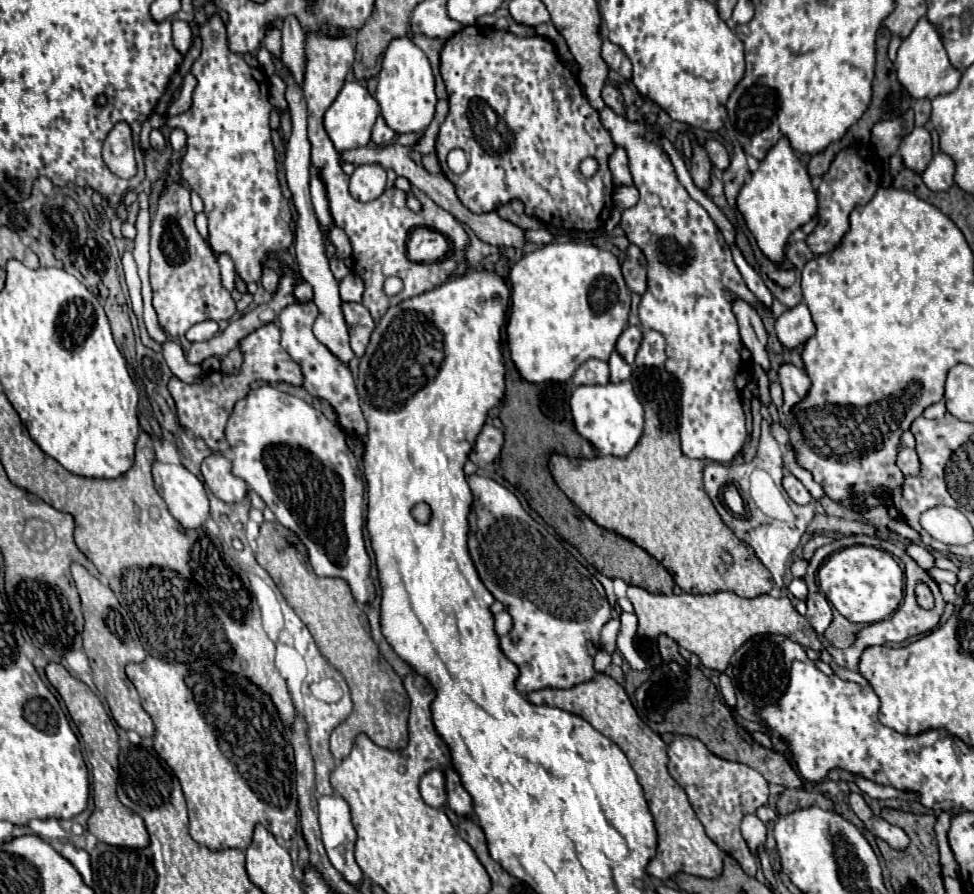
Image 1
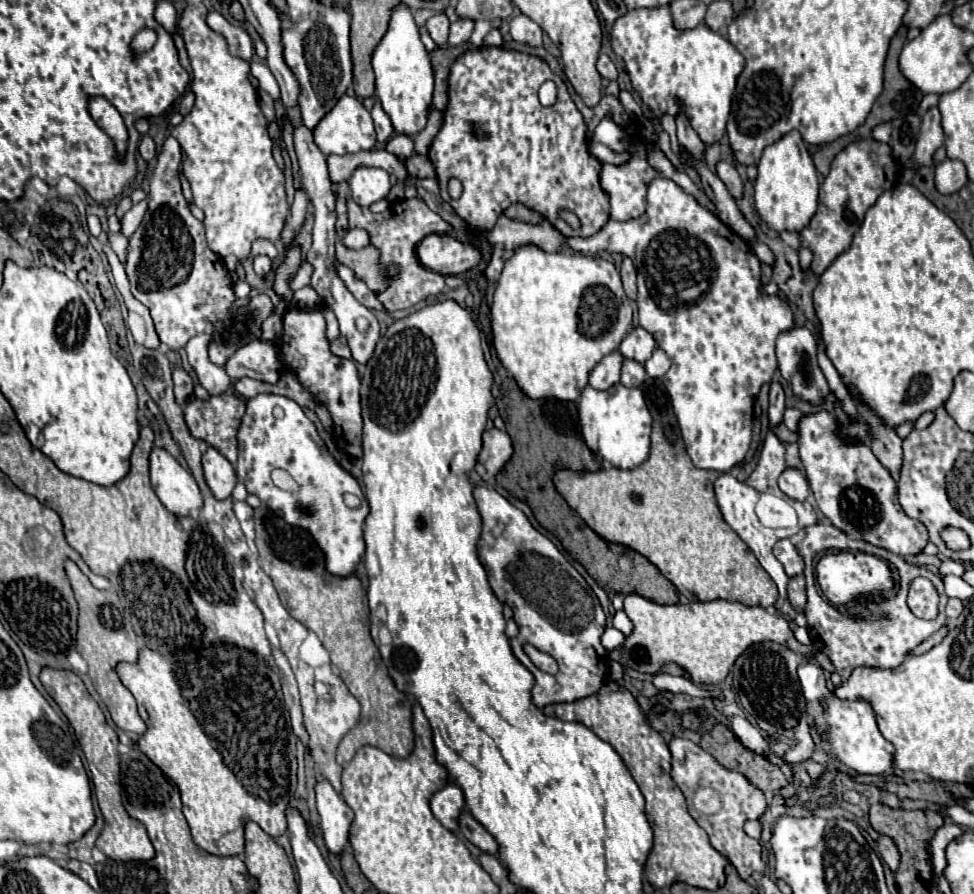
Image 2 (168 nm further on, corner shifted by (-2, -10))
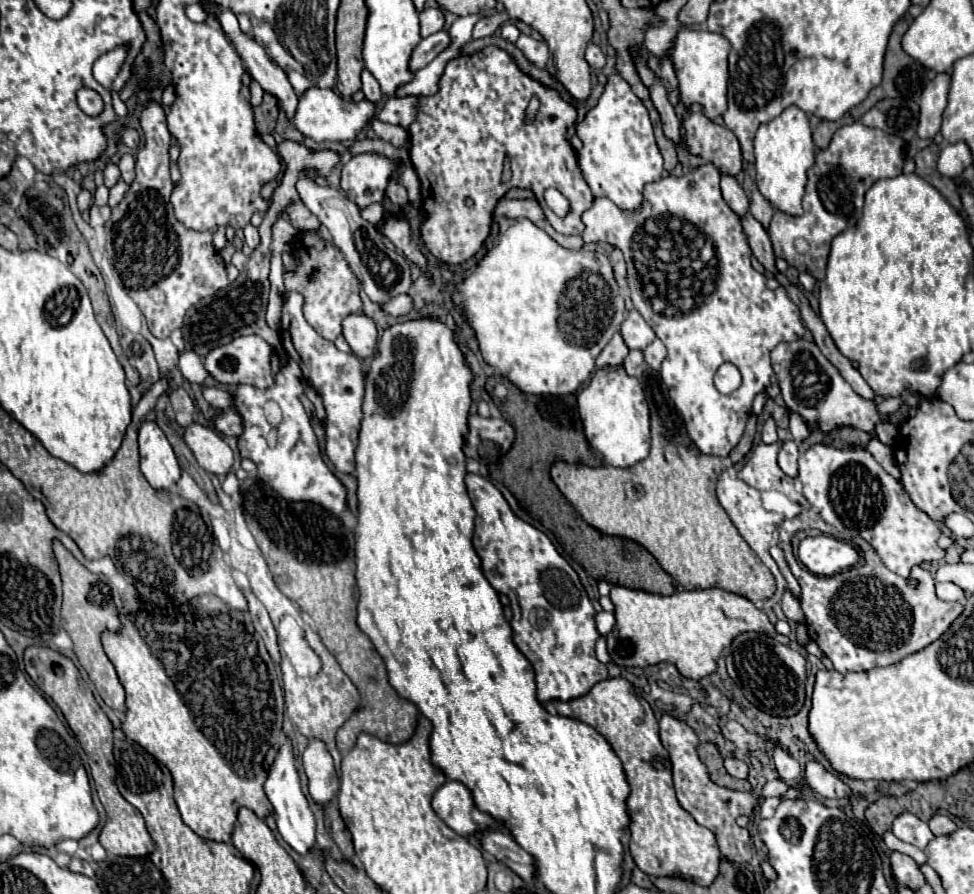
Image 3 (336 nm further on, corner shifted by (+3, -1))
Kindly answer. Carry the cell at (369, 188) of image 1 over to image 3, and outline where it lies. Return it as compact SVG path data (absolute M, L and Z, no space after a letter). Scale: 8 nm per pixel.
M378 153L354 155L342 167L342 189L350 201L360 209L384 199L384 189L392 173L398 171L398 163Z

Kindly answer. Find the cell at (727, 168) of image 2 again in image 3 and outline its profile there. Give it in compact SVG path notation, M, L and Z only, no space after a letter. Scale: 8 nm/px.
M722 175L722 199L726 201L726 205L740 217L744 217L748 213L748 207L750 207L750 201L744 193L744 189L738 185L738 181L734 177L728 177L728 175Z

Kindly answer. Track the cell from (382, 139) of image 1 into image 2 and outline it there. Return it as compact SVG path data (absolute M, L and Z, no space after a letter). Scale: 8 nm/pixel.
M379 102L373 106L371 114L373 114L373 122L375 122L377 142L387 142L387 140L393 136L393 126L391 126L389 116L383 112L383 108L381 108L381 104L379 104Z

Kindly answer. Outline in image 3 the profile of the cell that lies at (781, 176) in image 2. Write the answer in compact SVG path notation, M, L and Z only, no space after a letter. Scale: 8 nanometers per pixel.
M786 107L778 117L758 127L754 137L756 157L756 185L762 195L780 211L788 215L802 215L802 197L806 187L806 171L814 165L814 141L808 115L796 107Z

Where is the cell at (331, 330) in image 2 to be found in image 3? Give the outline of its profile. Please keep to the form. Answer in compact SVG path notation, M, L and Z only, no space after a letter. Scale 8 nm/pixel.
M300 231L292 249L294 269L284 271L286 291L298 291L304 297L304 317L328 341L334 341L342 333L342 321L348 315L362 315L360 283L350 271L344 255L320 235L320 231Z

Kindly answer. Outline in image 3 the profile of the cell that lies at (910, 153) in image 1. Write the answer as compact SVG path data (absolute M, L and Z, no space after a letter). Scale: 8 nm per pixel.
M938 73L922 91L918 137L932 139L942 125L942 113L948 105L950 73Z

